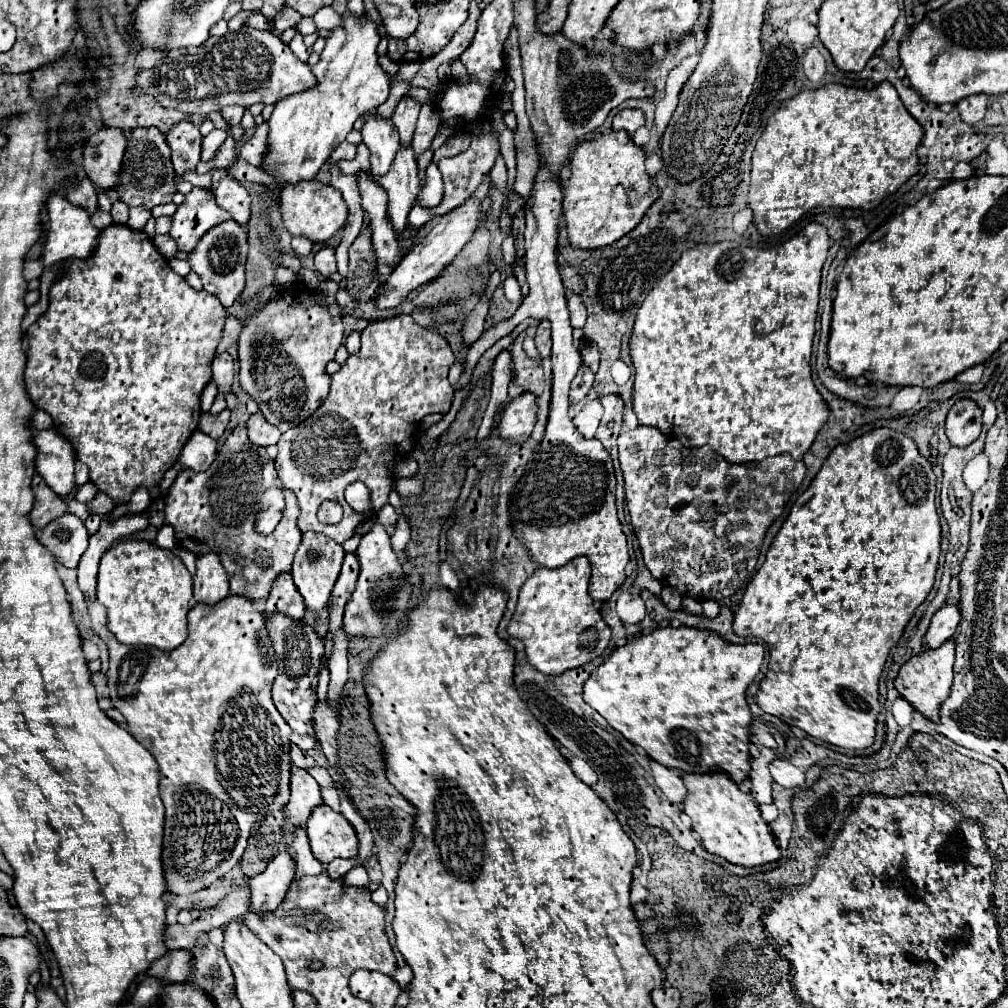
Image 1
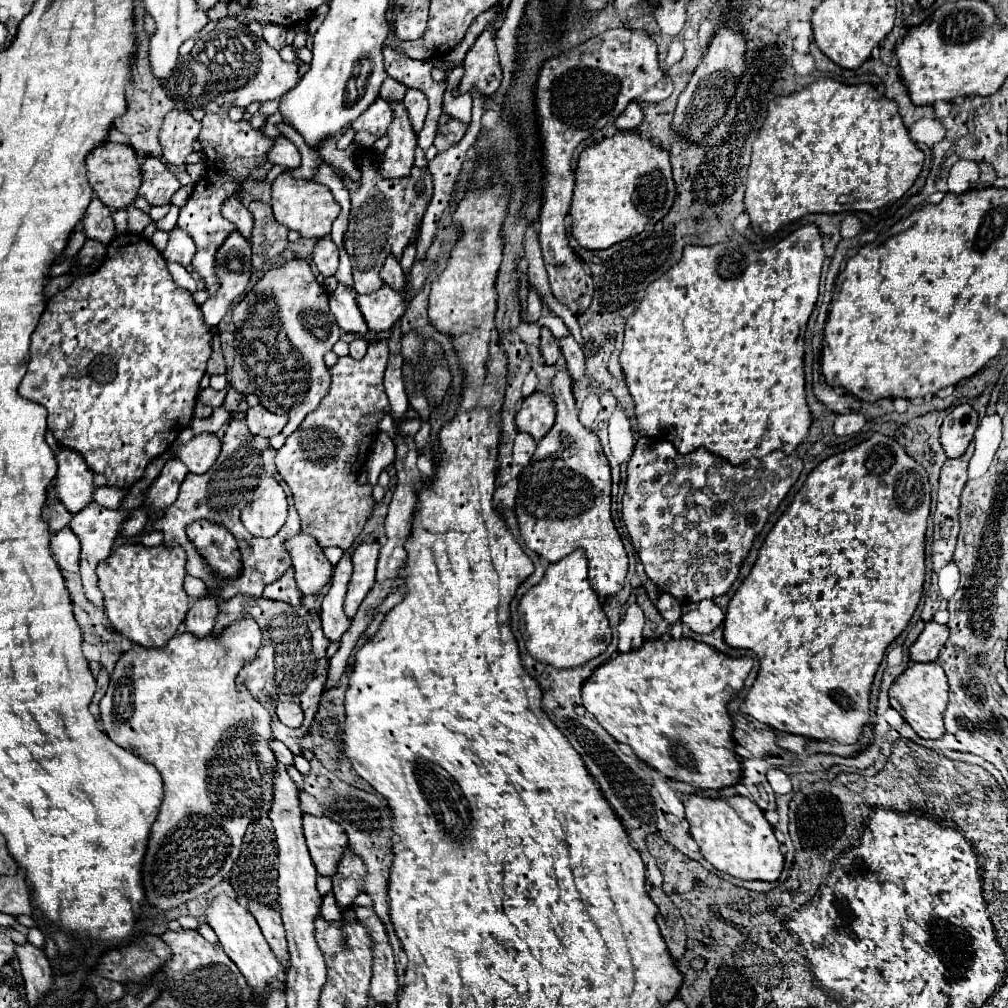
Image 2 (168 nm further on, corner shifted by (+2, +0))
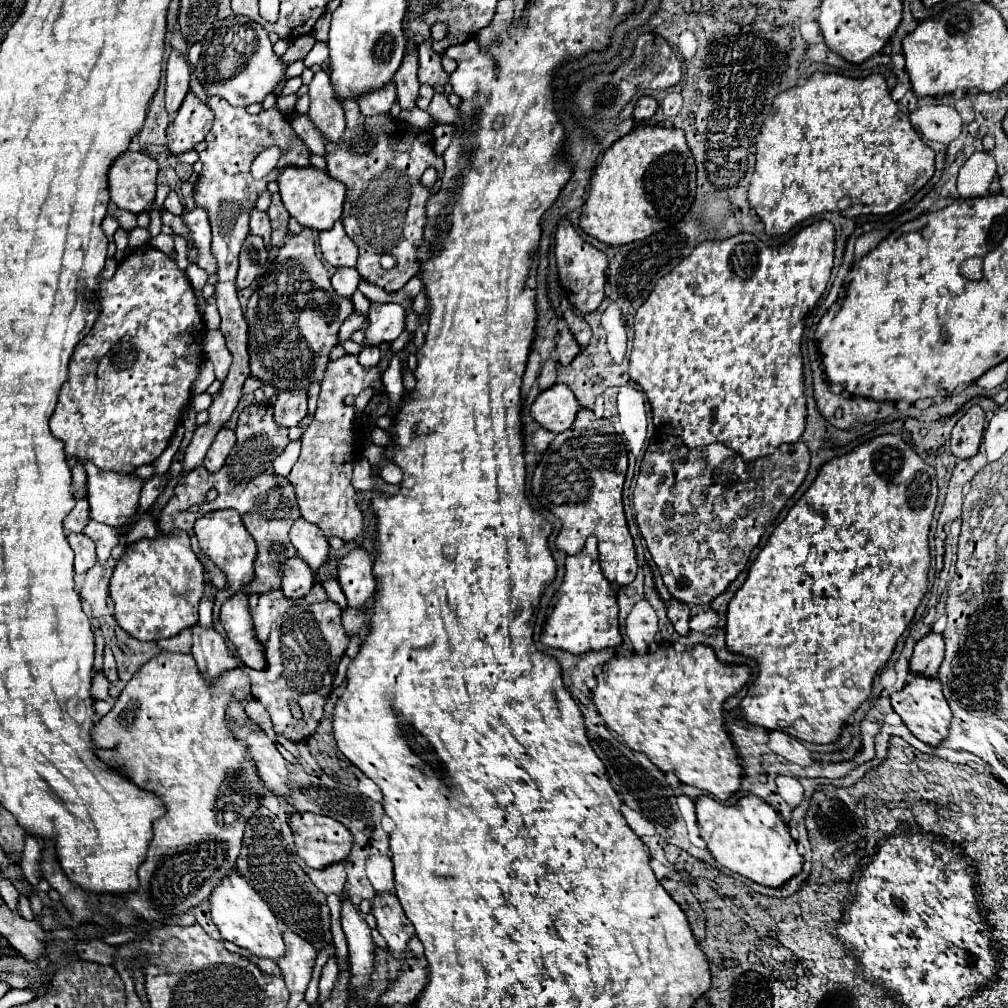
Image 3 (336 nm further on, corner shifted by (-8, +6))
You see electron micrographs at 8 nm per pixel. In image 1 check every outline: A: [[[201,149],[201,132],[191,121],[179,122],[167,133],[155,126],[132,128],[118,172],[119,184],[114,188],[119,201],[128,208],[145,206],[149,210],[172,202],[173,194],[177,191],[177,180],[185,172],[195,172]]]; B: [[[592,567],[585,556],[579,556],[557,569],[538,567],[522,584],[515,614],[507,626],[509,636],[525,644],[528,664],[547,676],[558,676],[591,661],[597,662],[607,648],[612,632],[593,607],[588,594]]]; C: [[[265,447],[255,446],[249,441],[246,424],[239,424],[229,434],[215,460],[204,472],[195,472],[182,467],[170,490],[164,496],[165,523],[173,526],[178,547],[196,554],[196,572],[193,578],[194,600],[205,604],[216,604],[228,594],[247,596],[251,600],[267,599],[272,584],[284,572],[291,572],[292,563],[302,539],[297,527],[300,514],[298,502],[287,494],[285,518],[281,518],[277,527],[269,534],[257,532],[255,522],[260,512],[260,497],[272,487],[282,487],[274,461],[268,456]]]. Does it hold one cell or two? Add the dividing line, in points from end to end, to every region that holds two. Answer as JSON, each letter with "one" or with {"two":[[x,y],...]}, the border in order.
{"A":{"two":[[166,133],[165,139],[168,143],[169,157],[173,173],[177,179]]},"B":"one","C":{"two":[[196,556],[210,549],[213,549],[219,555],[220,562],[227,574],[230,592]]}}

